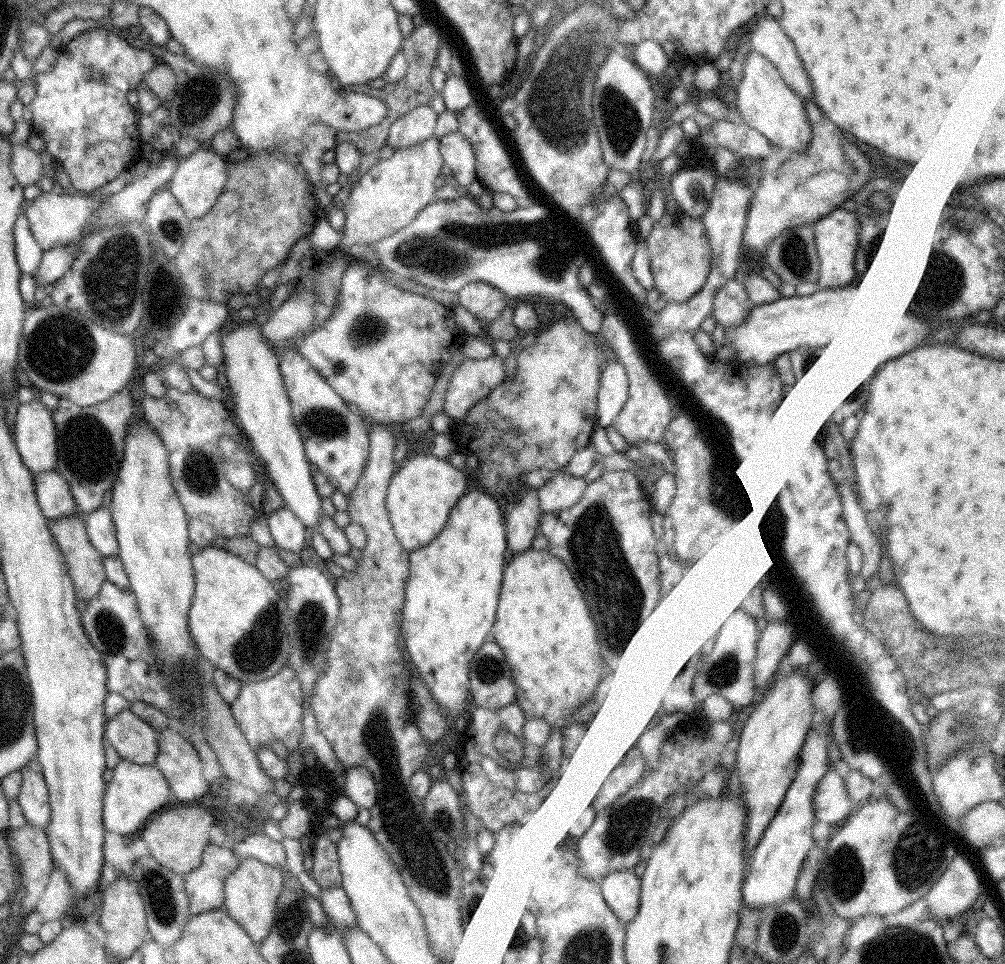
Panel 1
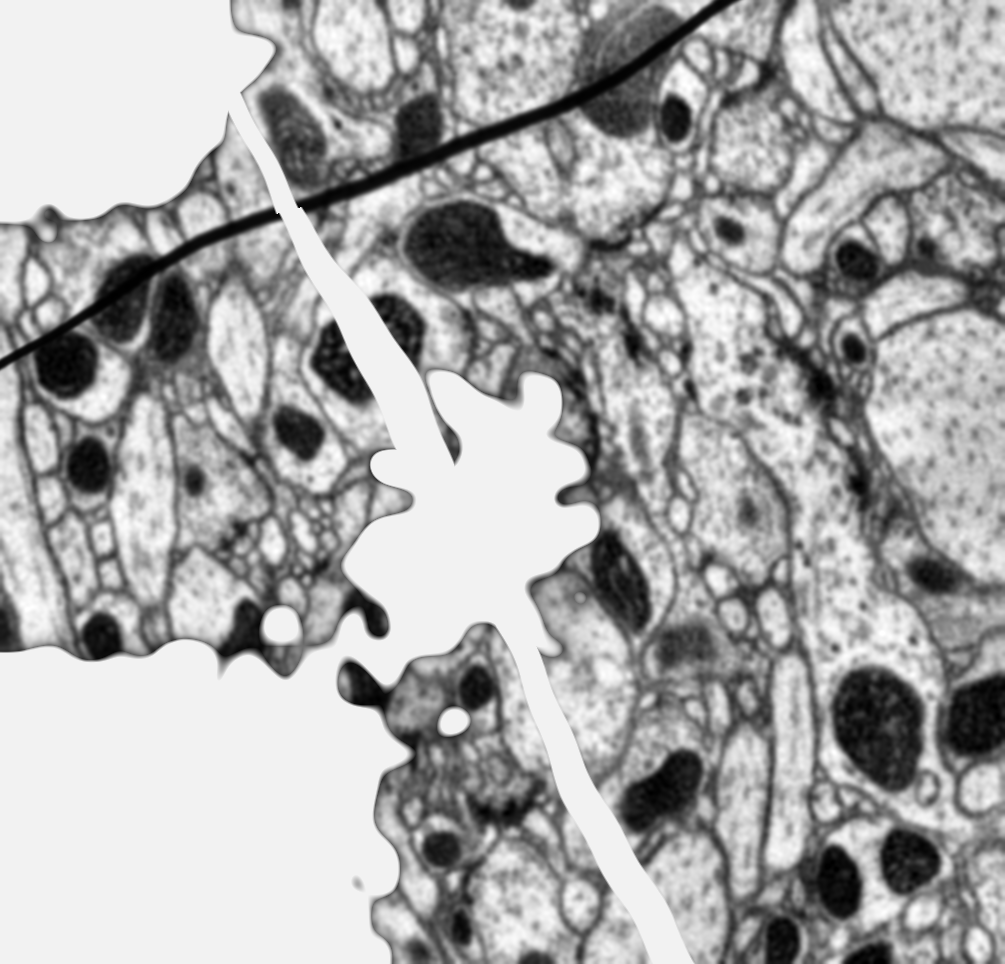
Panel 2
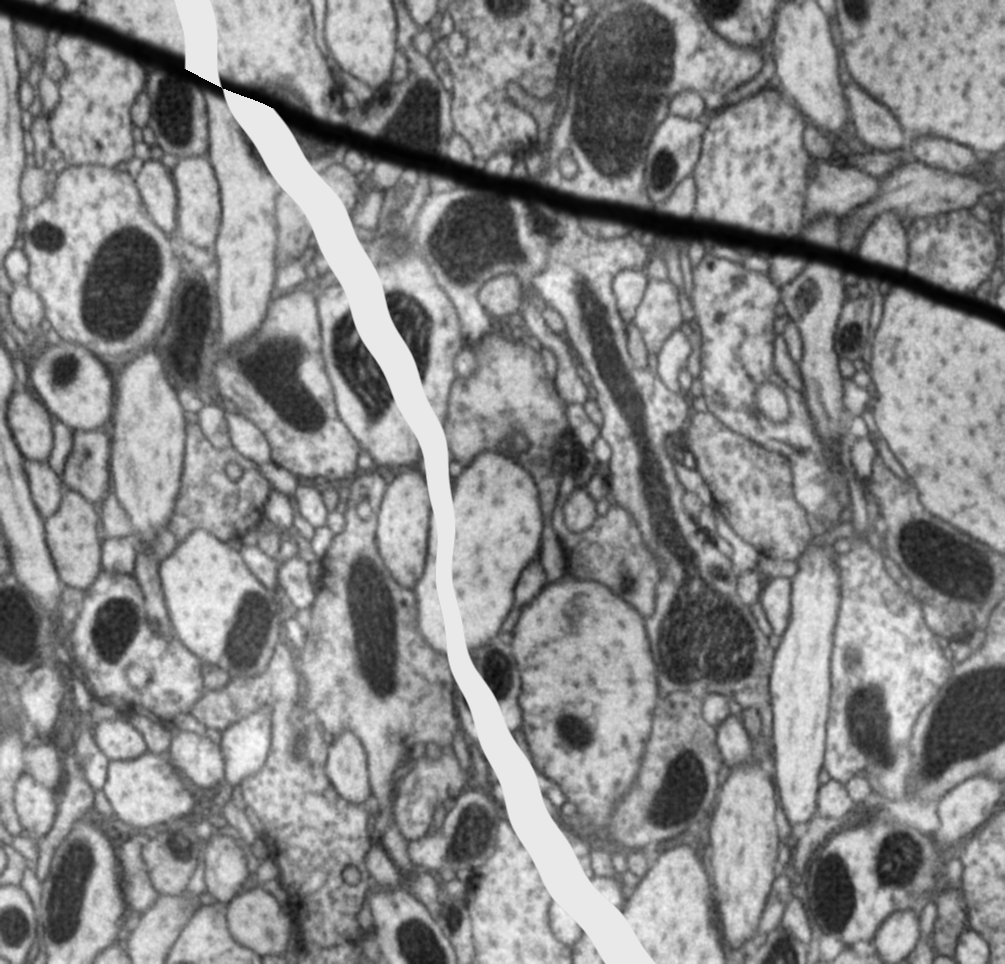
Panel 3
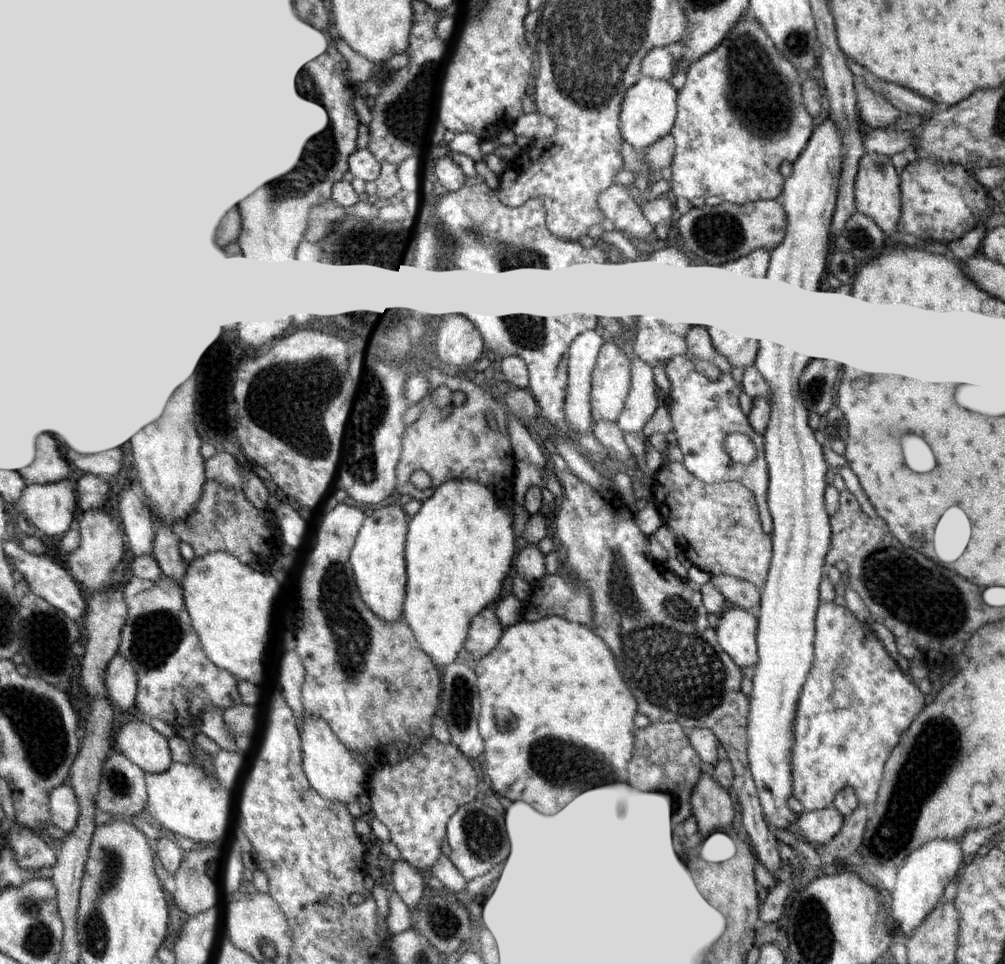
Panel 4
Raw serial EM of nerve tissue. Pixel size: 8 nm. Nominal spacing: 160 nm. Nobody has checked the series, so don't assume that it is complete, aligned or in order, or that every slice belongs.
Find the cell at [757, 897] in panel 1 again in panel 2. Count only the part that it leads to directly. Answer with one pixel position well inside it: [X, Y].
[795, 727]

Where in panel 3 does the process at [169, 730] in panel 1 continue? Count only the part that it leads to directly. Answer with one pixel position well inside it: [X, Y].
[201, 762]

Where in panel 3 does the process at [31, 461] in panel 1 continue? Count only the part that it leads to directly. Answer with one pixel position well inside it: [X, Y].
[31, 424]

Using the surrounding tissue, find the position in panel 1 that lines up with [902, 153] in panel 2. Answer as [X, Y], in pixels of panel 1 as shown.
[865, 163]

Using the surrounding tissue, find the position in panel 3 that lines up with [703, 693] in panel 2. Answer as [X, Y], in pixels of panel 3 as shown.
[717, 687]

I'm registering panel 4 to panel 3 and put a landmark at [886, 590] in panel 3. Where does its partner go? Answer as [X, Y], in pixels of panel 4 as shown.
[860, 621]

